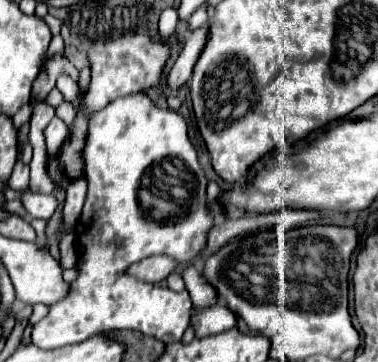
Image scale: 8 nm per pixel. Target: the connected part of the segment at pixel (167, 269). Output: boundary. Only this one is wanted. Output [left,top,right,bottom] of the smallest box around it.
[128,256,178,282]

